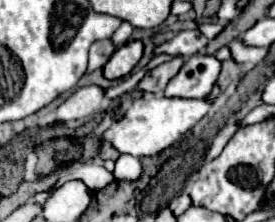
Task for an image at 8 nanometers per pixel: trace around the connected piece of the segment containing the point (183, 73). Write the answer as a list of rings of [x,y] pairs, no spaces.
[[[193,54],[171,78],[165,96],[173,98],[207,98],[221,72],[221,62],[211,54]]]

